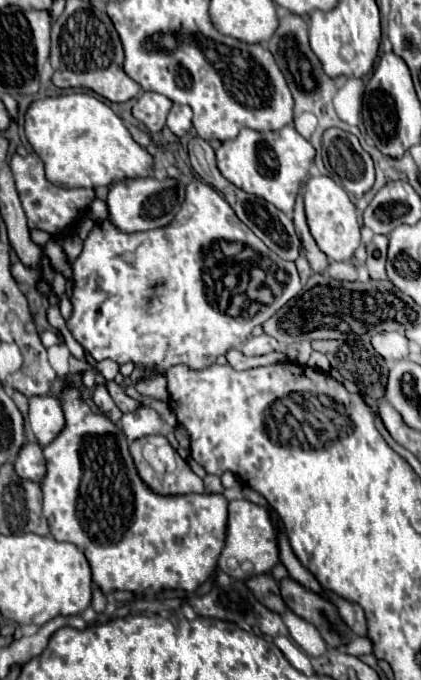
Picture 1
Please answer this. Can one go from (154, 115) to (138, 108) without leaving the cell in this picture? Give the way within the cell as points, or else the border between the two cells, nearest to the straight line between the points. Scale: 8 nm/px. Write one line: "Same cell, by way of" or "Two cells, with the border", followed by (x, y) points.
Same cell, by way of (154, 113)

